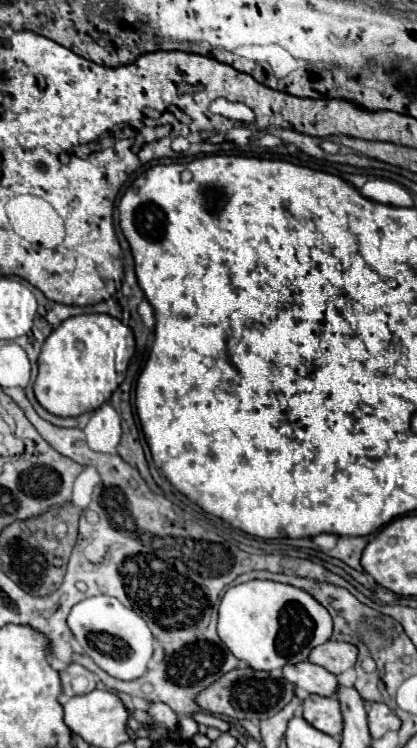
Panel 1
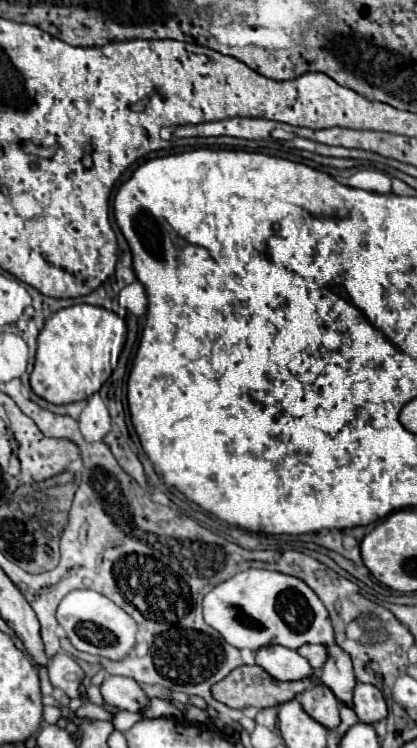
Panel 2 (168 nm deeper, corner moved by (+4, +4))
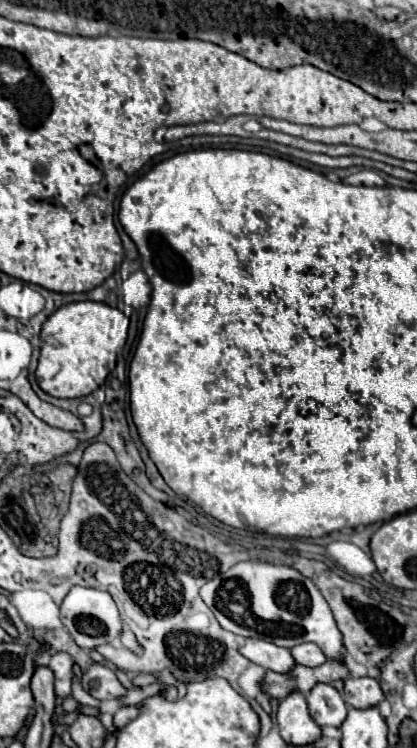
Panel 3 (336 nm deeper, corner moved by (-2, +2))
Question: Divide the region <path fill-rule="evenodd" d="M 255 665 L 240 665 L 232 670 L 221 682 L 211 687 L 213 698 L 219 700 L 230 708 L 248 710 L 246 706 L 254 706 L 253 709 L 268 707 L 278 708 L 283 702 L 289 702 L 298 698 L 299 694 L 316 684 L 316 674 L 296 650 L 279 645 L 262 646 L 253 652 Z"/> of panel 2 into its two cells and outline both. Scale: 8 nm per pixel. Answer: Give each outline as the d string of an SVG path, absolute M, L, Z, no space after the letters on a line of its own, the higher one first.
M279 645L262 646L253 652L257 666L264 668L272 678L281 681L303 680L312 677L313 670L296 650Z
M240 665L239 668L232 670L228 676L225 676L221 682L214 684L211 687L211 694L219 702L237 710L248 710L246 706L254 706L254 710L268 707L278 708L283 702L298 698L299 694L316 684L315 676L316 674L312 677L303 678L303 680L281 681L272 678L261 666Z

